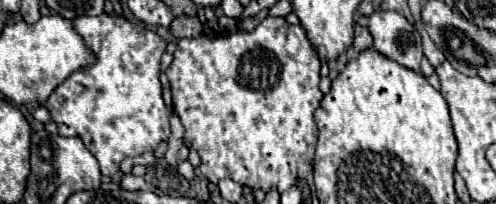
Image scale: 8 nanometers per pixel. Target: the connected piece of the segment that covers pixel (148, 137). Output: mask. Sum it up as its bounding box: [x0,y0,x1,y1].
[45,16,169,176]

